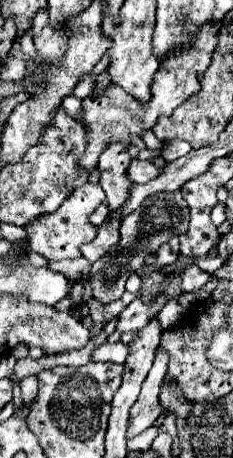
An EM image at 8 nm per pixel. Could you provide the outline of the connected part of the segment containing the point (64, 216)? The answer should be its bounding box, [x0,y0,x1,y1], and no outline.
[25,182,105,260]

